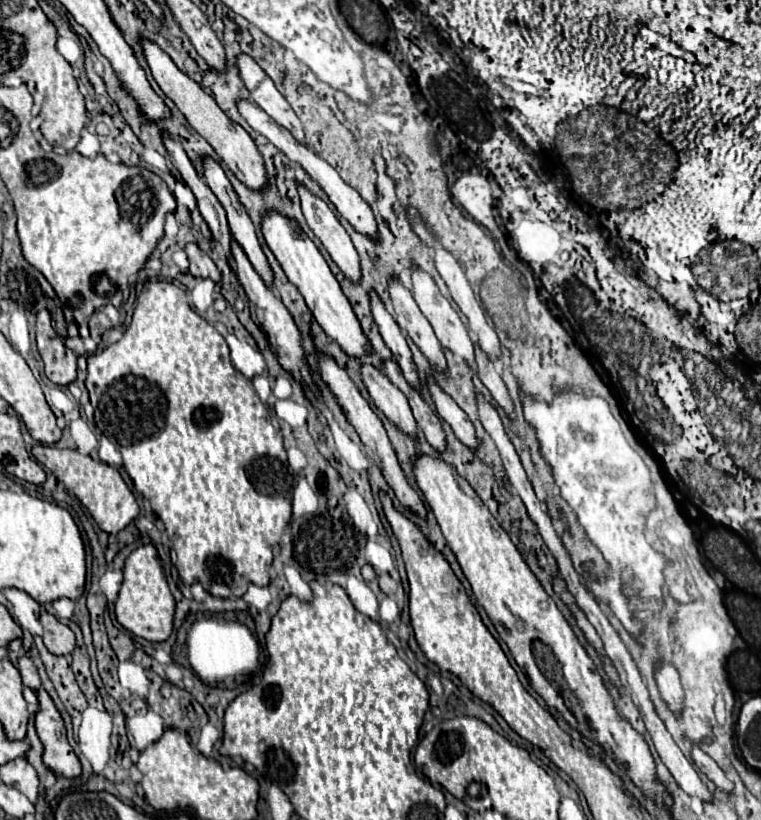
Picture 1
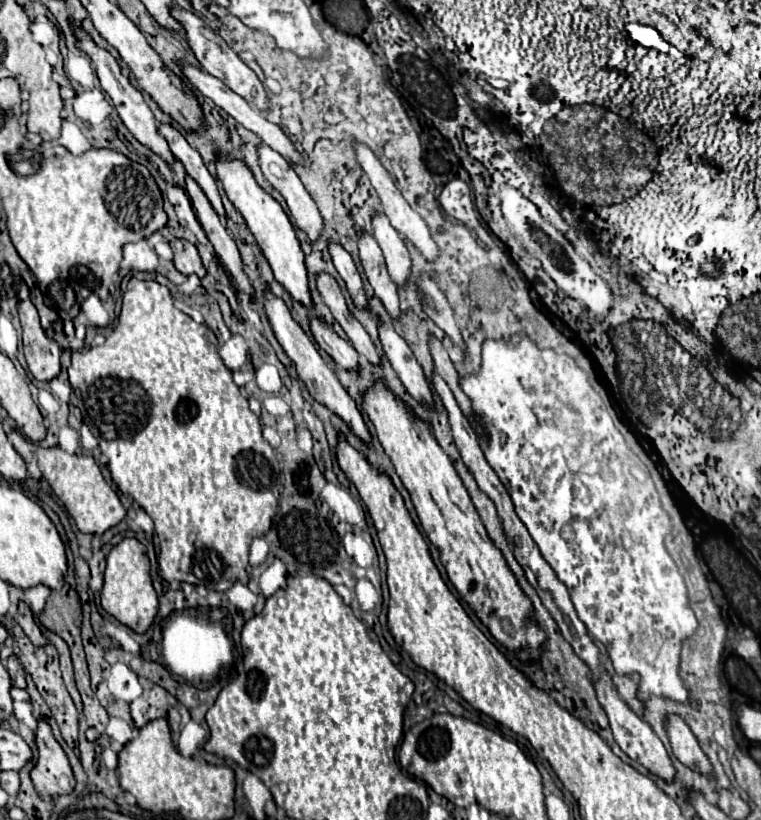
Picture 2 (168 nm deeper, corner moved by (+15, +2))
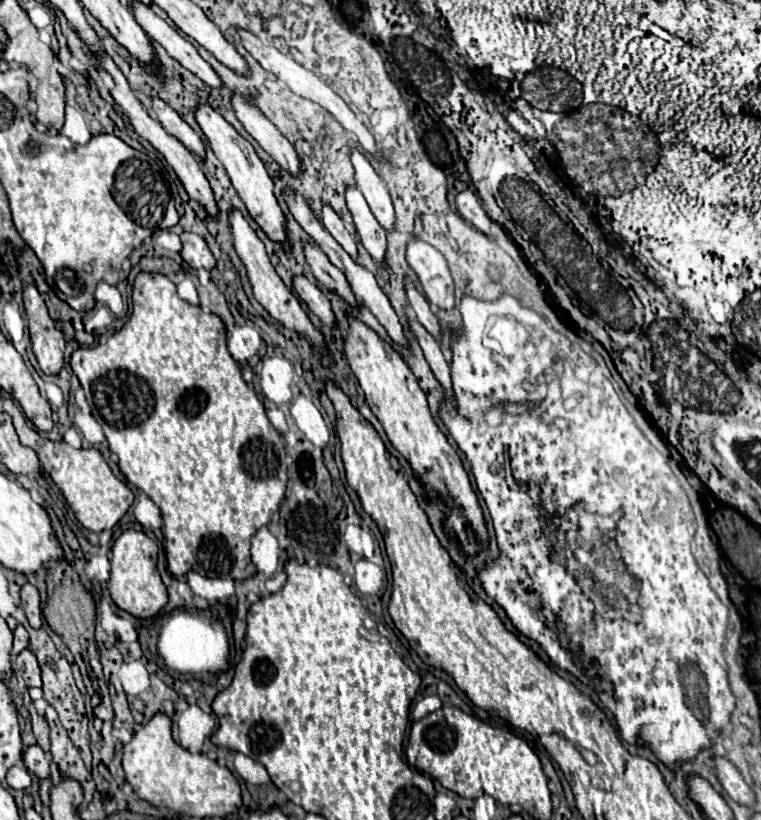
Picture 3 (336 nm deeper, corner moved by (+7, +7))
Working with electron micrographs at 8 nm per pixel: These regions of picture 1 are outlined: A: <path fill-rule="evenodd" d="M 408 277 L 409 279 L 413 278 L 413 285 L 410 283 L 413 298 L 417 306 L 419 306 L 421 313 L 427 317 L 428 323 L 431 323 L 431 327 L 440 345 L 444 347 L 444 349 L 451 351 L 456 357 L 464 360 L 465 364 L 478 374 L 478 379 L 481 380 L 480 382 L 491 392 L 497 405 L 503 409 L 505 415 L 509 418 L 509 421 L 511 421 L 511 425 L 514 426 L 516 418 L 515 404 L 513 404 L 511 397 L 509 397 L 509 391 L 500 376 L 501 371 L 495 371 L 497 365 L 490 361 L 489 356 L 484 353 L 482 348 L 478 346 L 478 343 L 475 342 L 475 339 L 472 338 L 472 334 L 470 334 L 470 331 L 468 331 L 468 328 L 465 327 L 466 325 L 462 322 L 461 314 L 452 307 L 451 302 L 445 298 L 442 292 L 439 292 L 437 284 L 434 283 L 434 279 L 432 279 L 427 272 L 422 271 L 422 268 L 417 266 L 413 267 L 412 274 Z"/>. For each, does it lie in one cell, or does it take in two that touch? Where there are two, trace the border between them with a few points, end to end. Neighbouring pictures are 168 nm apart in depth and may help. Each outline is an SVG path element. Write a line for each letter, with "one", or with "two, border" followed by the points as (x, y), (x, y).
A: two, border (475, 342), (474, 356), (475, 370)

